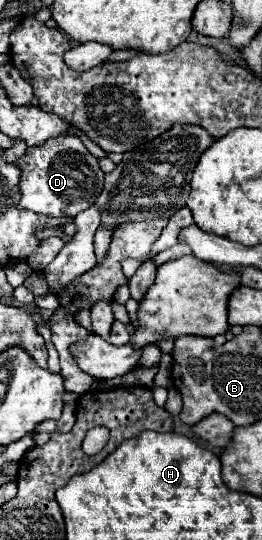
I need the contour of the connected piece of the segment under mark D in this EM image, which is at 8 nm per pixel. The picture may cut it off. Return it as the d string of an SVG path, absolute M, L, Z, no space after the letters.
M74 134L54 136L54 138L46 140L46 144L40 144L38 148L28 148L26 154L16 160L16 164L20 166L20 192L22 192L18 208L26 208L26 210L46 214L46 216L70 216L70 218L74 218L78 212L90 208L102 192L104 172L100 170L98 162L100 162L100 158L96 158L84 146L84 142Z

